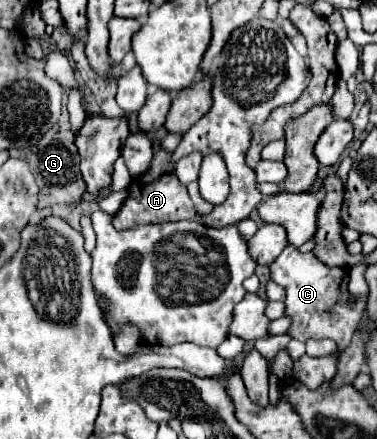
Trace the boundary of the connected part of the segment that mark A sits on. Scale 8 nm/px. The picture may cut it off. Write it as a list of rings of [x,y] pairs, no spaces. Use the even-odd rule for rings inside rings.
[[[155,138],[153,142],[153,164],[151,168],[143,174],[131,180],[129,184],[129,196],[123,204],[123,208],[115,214],[113,226],[117,230],[129,230],[137,224],[163,224],[163,222],[177,222],[177,220],[193,220],[195,218],[195,208],[193,202],[187,194],[187,188],[179,184],[175,176],[175,164],[169,160],[171,152],[161,150],[159,140]]]

